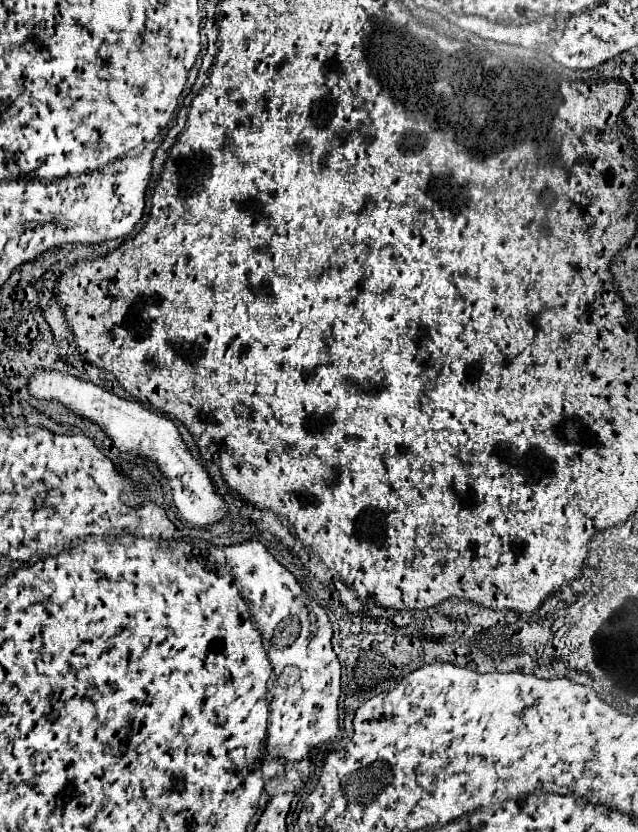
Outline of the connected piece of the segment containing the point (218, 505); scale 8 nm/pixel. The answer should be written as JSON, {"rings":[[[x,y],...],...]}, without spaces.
{"rings":[[[55,370],[35,372],[35,376],[29,380],[29,392],[41,400],[57,400],[73,412],[89,418],[91,422],[97,422],[113,440],[113,446],[119,452],[135,452],[139,458],[151,458],[157,464],[163,478],[169,482],[173,492],[173,504],[187,522],[207,528],[211,524],[221,522],[227,516],[229,506],[225,504],[223,496],[217,494],[217,484],[213,482],[209,470],[189,452],[177,426],[169,418],[143,408],[135,400],[123,400],[91,382],[83,382],[73,378],[71,374]]]}

